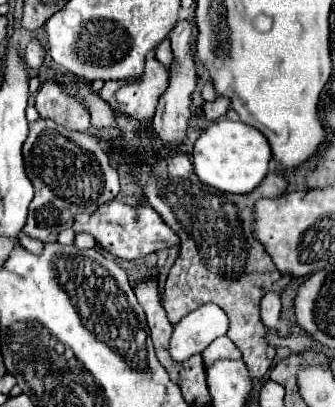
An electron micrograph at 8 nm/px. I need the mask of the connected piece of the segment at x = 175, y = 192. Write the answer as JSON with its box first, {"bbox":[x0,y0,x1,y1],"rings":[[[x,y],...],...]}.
{"bbox":[130,153,290,377],"rings":[[[132,153],[130,161],[134,163],[136,179],[144,189],[148,203],[182,239],[180,257],[170,269],[162,293],[162,305],[170,323],[176,325],[184,315],[204,303],[220,305],[230,319],[226,335],[240,349],[242,359],[250,367],[250,375],[264,377],[272,365],[276,347],[266,341],[268,329],[260,319],[260,301],[268,291],[282,295],[290,277],[276,269],[272,257],[254,237],[254,203],[262,197],[282,195],[288,181],[284,175],[272,173],[254,189],[254,193],[234,195],[204,185],[194,173],[192,159],[184,153],[172,153],[166,159]]]}

